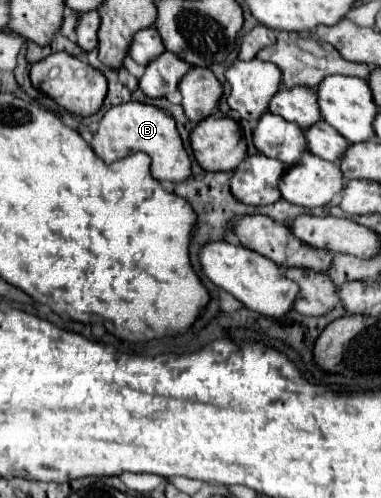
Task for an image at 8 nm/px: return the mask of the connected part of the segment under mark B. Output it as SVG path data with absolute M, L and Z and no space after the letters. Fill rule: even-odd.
M138 101L122 103L112 107L100 121L98 131L94 133L94 139L90 141L94 153L104 161L104 163L114 163L118 159L128 157L130 153L144 151L152 157L152 175L158 181L184 181L192 175L192 163L190 157L182 145L180 133L176 129L174 117L166 115L162 109L154 105L144 105Z

